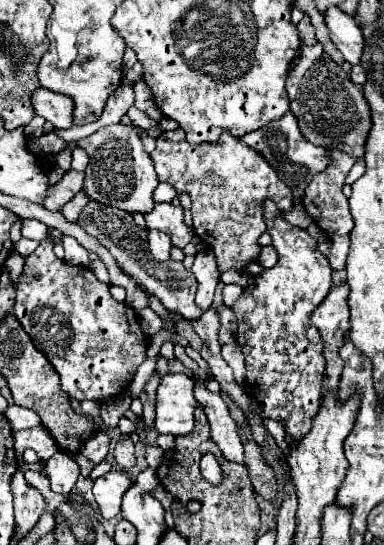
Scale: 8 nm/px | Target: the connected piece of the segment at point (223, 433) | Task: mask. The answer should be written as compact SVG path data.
M192 375L192 379L196 383L194 397L204 407L204 413L210 423L212 439L216 441L216 445L220 447L220 451L224 453L226 459L244 463L244 449L242 449L242 441L238 435L238 427L236 427L234 419L230 417L226 401L222 399L220 393L208 391L206 381L200 381L200 377Z

